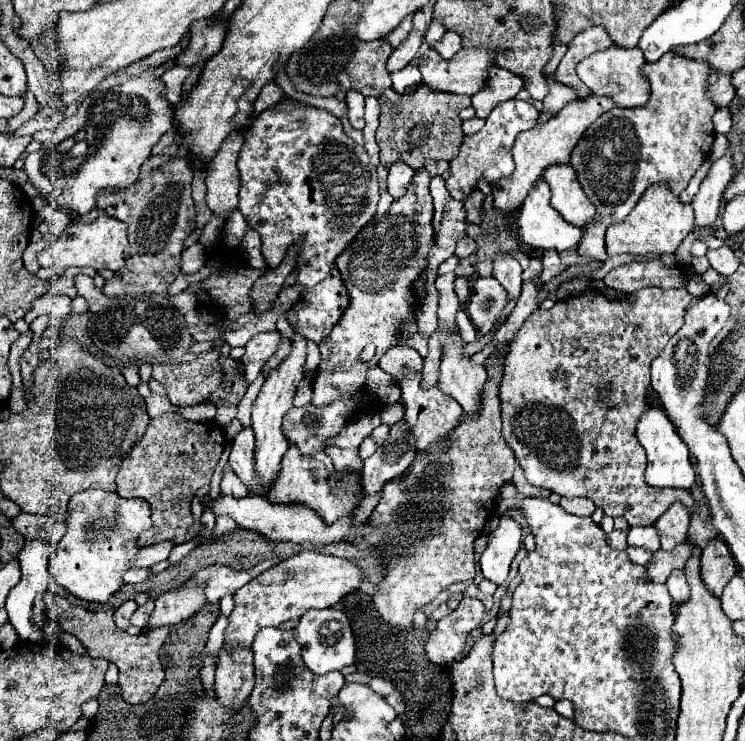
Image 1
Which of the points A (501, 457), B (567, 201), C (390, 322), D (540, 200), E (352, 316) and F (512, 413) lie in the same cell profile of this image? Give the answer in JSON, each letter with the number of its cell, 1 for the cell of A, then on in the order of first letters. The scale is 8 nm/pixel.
{"A":1,"B":2,"C":3,"D":4,"E":3,"F":5}

